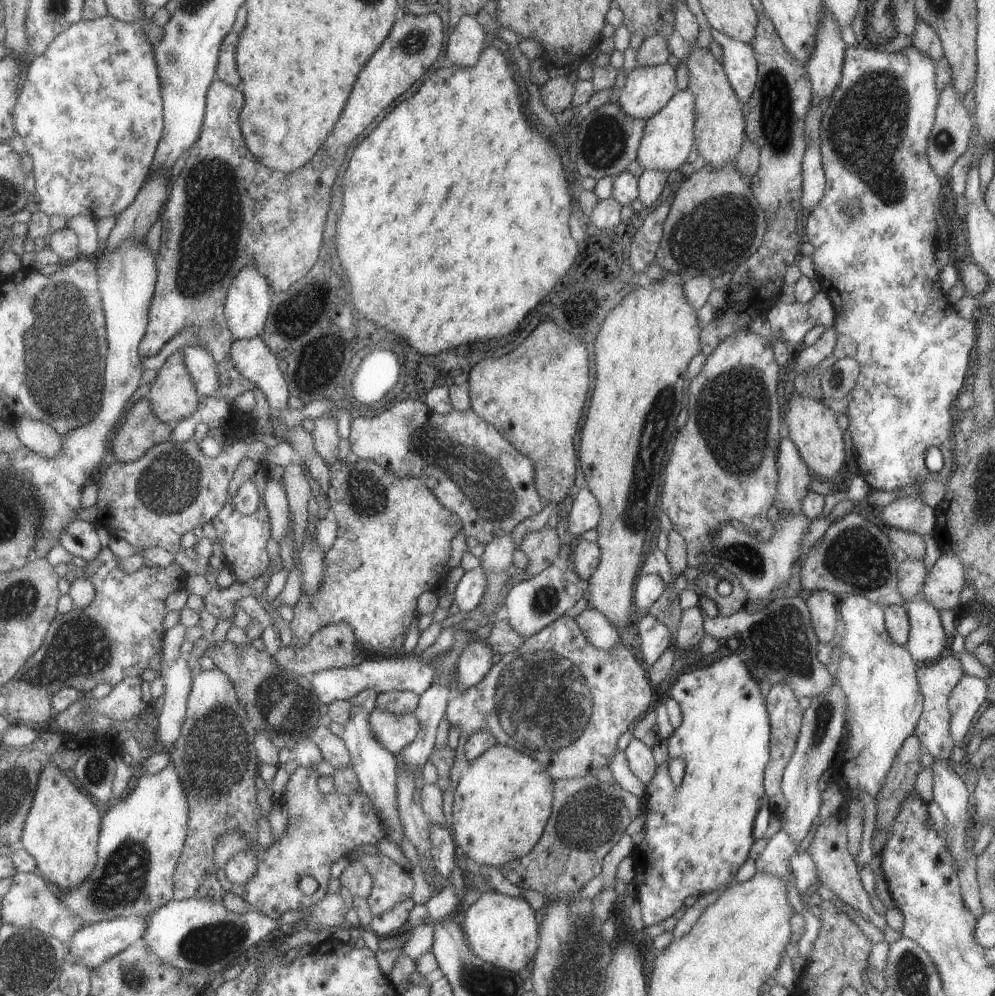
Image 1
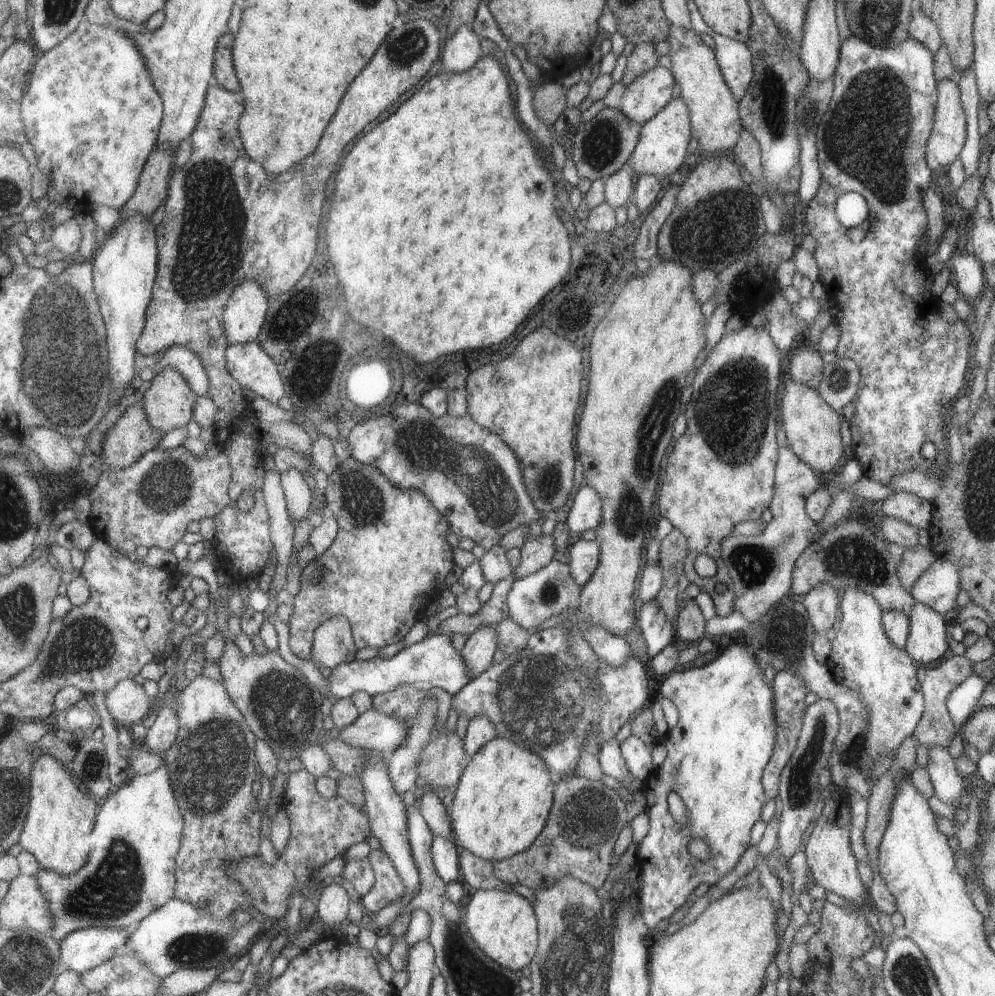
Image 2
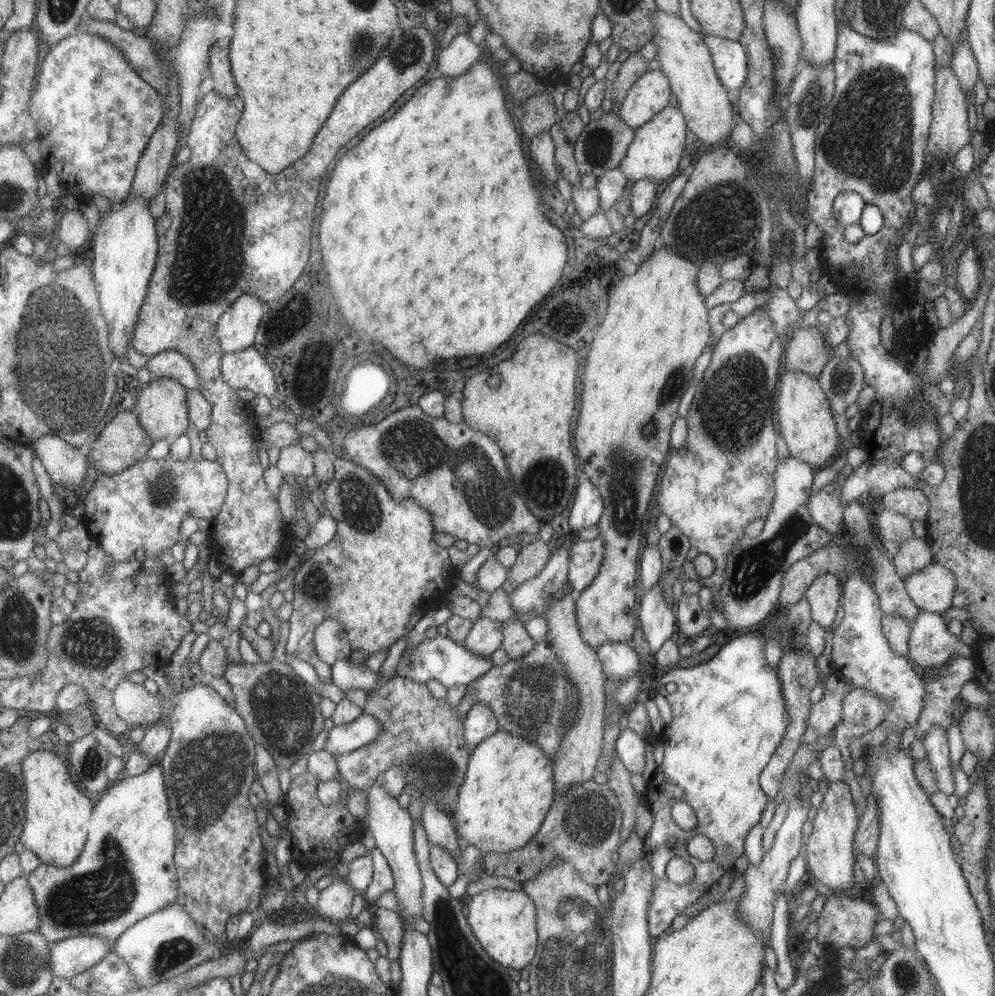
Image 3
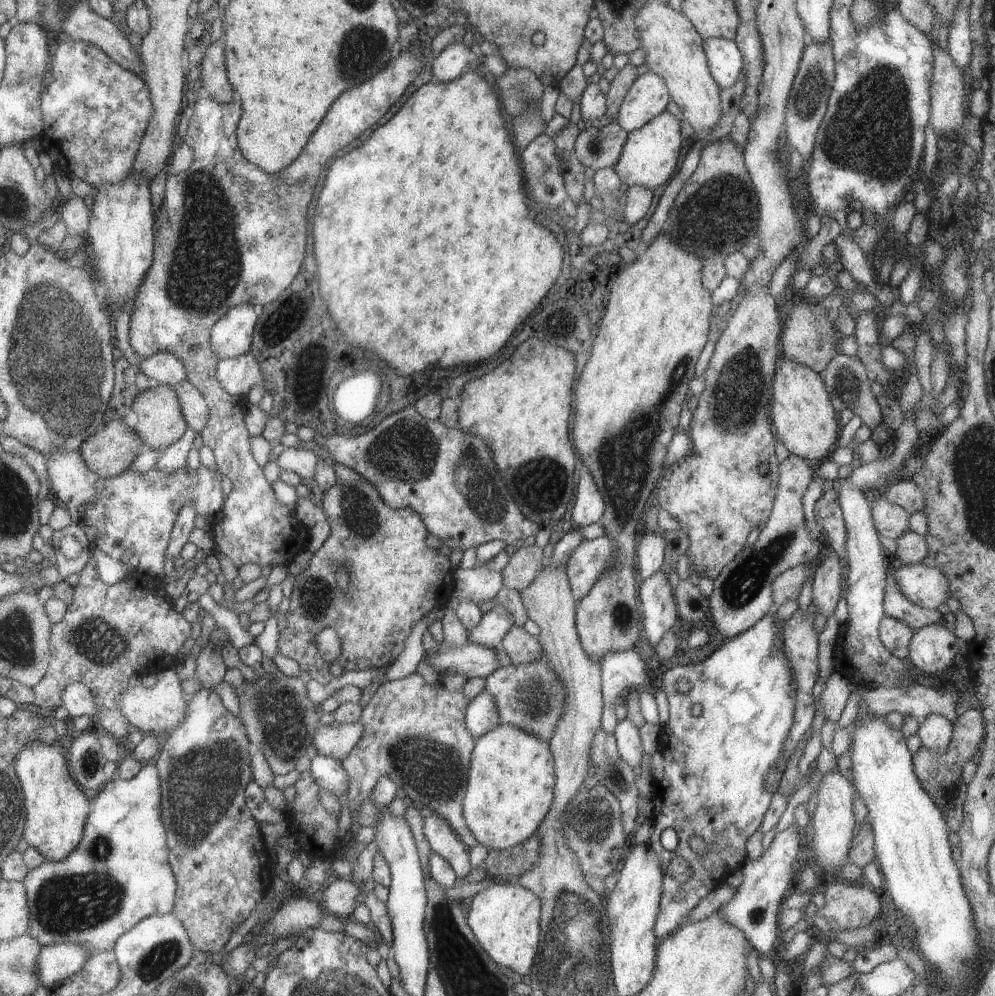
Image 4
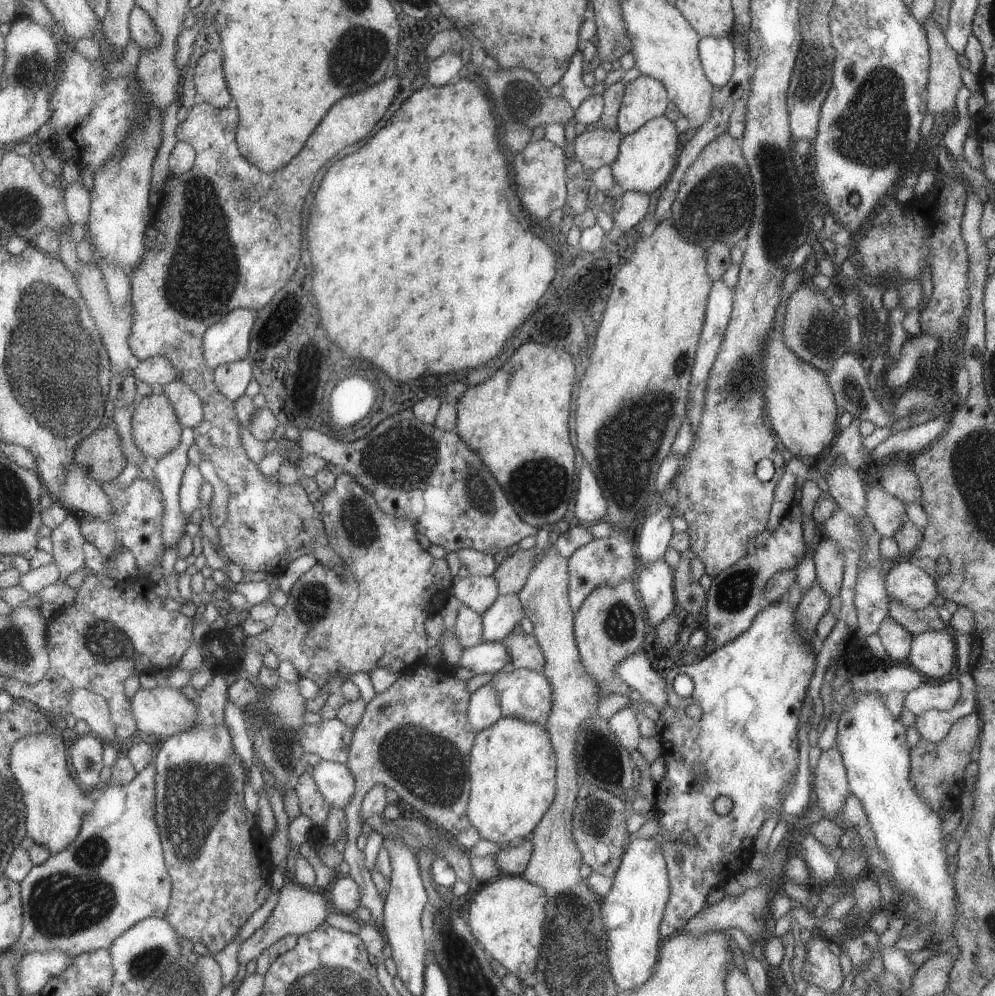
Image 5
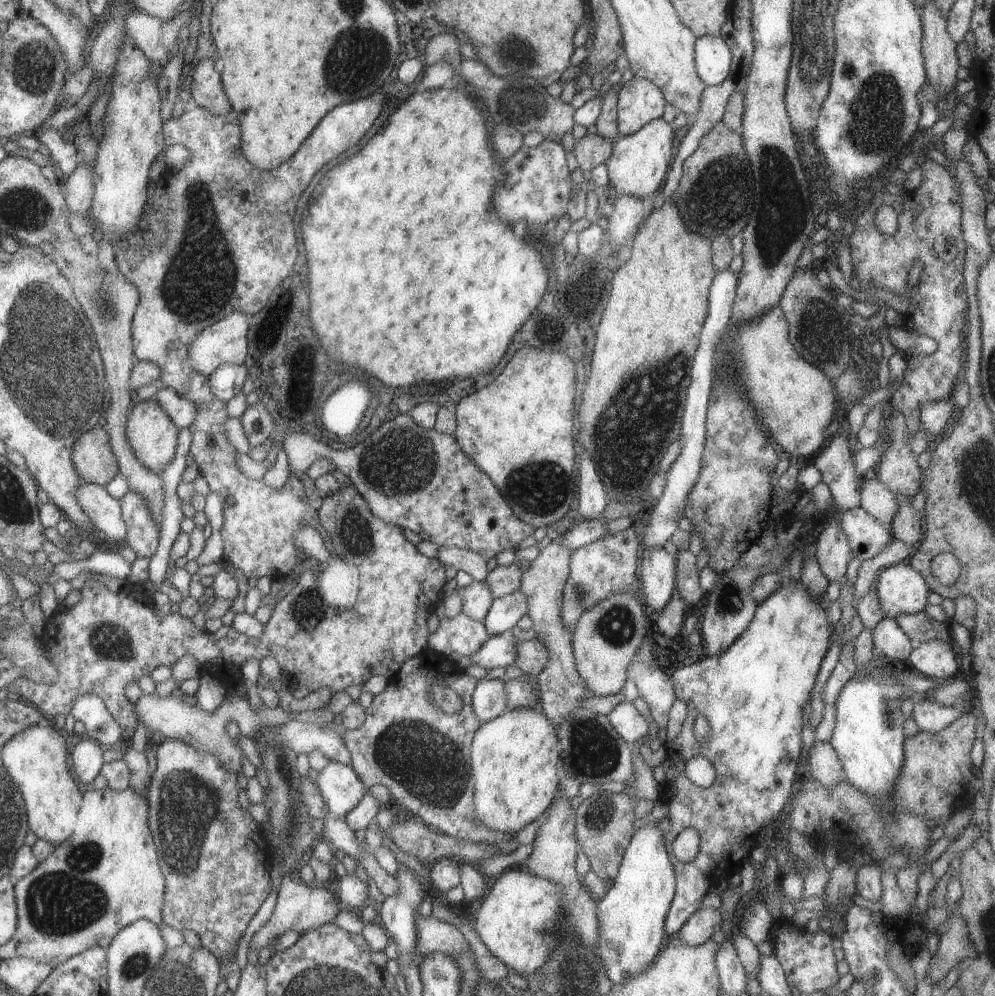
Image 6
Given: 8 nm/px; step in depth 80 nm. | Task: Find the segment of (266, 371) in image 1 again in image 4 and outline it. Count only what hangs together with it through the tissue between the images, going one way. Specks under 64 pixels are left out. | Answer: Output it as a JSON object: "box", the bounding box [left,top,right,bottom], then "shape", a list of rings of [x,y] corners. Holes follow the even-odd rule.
{"box":[214,352,265,397],"shape":[[[251,352],[230,359],[217,361],[214,377],[227,394],[234,397],[245,396],[246,392],[259,383],[265,386],[258,362]]]}

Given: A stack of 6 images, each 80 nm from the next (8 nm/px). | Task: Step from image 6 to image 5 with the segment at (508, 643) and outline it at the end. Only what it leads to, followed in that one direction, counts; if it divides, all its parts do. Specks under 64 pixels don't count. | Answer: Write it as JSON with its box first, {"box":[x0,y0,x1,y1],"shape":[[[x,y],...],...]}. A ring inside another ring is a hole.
{"box":[457,640,509,674],"shape":[[[482,640],[475,646],[461,650],[457,666],[468,668],[475,674],[498,673],[509,660],[507,649],[501,641]]]}

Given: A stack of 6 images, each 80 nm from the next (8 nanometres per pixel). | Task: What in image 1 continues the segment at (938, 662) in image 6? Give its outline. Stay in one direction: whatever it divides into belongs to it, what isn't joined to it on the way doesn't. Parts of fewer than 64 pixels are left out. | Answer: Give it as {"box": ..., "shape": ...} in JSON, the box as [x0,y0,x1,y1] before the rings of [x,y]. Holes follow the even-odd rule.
{"box":[906,596,945,664],"shape":[[[918,596],[906,603],[909,632],[906,648],[913,661],[921,664],[936,661],[945,648],[945,636],[937,610]]]}

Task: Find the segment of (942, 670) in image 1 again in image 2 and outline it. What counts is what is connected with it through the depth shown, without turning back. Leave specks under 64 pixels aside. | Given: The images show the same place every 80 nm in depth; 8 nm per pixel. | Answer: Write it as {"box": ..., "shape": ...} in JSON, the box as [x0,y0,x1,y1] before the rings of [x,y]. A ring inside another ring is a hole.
{"box":[912,655,973,750],"shape":[[[953,655],[930,666],[921,666],[916,672],[917,680],[924,698],[923,712],[915,725],[912,735],[928,750],[933,745],[947,747],[949,740],[958,733],[950,714],[946,709],[947,695],[968,676],[973,674],[972,662],[964,655]]]}

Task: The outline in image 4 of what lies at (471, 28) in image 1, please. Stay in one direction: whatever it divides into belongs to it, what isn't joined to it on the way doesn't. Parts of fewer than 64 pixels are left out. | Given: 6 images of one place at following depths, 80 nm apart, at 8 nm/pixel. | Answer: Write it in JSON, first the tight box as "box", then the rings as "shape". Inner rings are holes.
{"box":[431,42,473,83],"shape":[[[462,42],[445,47],[431,64],[431,82],[441,83],[455,80],[465,71],[465,66],[473,58],[469,49]]]}

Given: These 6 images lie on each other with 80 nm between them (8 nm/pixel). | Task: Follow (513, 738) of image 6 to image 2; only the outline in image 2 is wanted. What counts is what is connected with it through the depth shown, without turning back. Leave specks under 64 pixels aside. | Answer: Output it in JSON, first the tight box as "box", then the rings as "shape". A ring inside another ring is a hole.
{"box":[448,736,555,862],"shape":[[[499,736],[483,744],[483,748],[479,748],[465,766],[448,809],[453,840],[458,849],[463,848],[491,862],[509,858],[525,850],[546,823],[552,805],[554,784],[555,779],[547,766],[533,752]]]}

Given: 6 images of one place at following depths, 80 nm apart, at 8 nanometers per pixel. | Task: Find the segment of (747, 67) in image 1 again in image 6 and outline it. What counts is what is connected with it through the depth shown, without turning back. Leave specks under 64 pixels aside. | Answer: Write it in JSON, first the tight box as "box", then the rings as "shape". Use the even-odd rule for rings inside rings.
{"box":[694,35,731,86],"shape":[[[703,35],[694,42],[694,67],[705,86],[719,84],[730,73],[731,51],[719,36]]]}

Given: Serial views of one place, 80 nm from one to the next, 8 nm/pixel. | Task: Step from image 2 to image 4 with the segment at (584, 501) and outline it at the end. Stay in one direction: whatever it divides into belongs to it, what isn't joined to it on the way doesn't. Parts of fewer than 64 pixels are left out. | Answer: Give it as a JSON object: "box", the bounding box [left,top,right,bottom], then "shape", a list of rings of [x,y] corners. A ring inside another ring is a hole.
{"box":[570,467,604,528],"shape":[[[585,467],[581,470],[583,474],[576,480],[575,500],[570,517],[577,528],[599,521],[604,511],[604,502],[593,477],[588,471],[585,472]]]}

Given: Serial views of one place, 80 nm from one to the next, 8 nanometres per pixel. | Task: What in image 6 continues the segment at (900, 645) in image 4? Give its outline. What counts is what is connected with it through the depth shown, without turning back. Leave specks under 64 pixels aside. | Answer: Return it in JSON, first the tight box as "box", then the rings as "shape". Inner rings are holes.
{"box":[872,617,911,663],"shape":[[[883,617],[872,628],[875,652],[892,663],[906,663],[911,652],[910,638],[899,628],[895,619]]]}

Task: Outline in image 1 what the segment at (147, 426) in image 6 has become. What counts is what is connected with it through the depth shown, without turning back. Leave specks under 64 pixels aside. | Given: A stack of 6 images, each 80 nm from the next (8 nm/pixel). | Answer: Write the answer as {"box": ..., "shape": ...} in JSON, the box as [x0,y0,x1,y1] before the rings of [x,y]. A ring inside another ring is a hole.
{"box":[147,350,199,422],"shape":[[[181,350],[170,354],[159,368],[147,398],[159,422],[182,420],[197,411],[199,396],[183,366]]]}

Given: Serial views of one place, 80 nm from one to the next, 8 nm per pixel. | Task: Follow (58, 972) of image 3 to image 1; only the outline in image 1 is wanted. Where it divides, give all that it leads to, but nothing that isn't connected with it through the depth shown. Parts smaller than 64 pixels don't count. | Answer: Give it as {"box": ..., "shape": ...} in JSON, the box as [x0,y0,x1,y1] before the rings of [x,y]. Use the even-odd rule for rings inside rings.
{"box":[65,914,147,969],"shape":[[[143,914],[143,916],[119,916],[113,920],[105,920],[79,928],[71,936],[71,940],[65,944],[65,951],[73,956],[75,964],[83,964],[83,966],[93,969],[127,947],[138,944],[146,930],[147,914]]]}

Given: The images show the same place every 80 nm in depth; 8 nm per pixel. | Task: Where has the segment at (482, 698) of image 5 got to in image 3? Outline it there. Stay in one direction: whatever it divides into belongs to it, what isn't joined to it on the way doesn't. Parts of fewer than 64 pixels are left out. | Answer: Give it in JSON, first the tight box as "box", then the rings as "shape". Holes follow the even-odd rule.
{"box":[462,702,498,750],"shape":[[[482,702],[472,703],[462,723],[464,724],[464,741],[469,750],[498,729],[490,706]]]}

